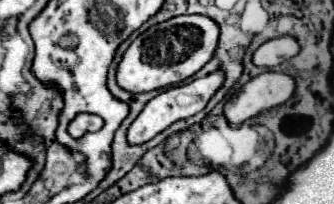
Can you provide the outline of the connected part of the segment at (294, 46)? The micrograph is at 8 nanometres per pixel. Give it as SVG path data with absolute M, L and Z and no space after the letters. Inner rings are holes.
M281 36L281 38L273 38L273 40L267 40L265 44L261 44L257 48L257 52L253 54L253 62L257 66L265 66L265 68L271 68L271 66L277 66L293 56L297 56L301 50L299 42L291 36Z

